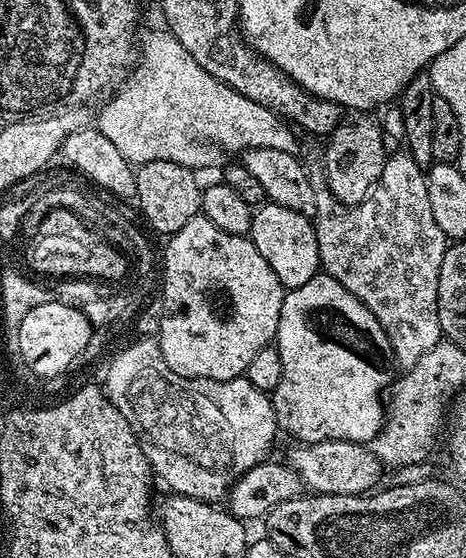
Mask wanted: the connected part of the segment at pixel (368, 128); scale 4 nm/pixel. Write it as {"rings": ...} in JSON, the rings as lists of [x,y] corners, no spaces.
{"rings":[[[373,115],[354,117],[357,117],[354,121],[352,119],[342,121],[341,126],[324,142],[326,145],[325,166],[323,166],[325,182],[335,195],[335,199],[352,206],[365,200],[372,193],[377,180],[383,175],[383,167],[387,160],[382,122],[378,118],[376,121]]]}

